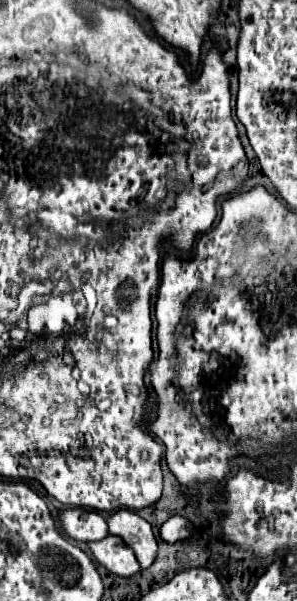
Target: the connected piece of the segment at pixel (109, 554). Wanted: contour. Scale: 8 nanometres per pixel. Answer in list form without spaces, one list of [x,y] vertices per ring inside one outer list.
[[[109,535],[103,541],[89,543],[89,547],[91,547],[91,553],[97,559],[97,563],[107,567],[113,575],[133,577],[141,571],[139,561],[135,559],[135,553],[117,535],[115,537]]]

